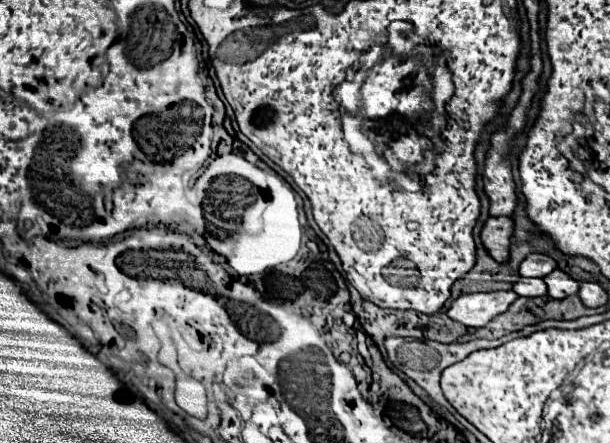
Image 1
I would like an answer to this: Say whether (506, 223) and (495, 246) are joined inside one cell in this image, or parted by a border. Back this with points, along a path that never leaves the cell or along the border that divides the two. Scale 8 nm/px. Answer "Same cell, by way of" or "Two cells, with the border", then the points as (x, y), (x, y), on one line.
Same cell, by way of (506, 232)

